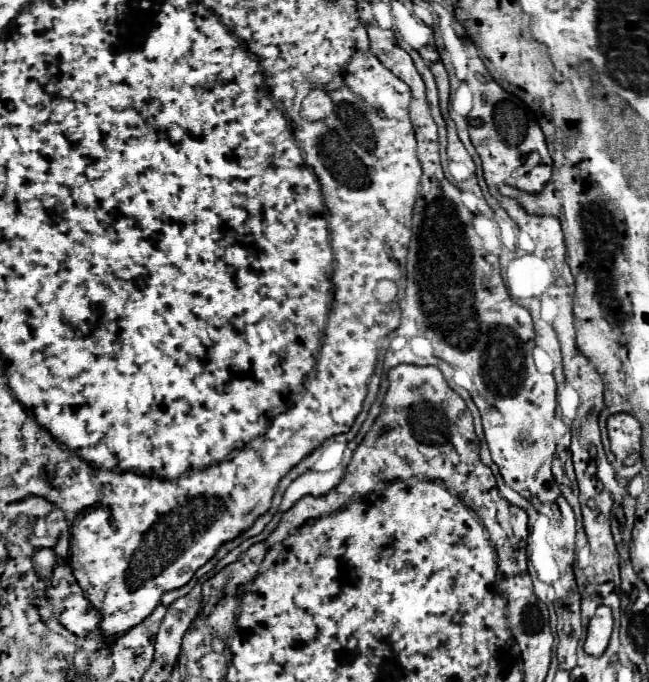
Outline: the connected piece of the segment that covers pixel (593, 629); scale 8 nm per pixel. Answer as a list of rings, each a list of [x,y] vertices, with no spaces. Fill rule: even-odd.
[[[605,605],[597,607],[595,617],[589,621],[589,627],[587,627],[587,641],[583,645],[585,647],[585,653],[599,657],[605,651],[607,643],[609,643],[611,629],[613,629],[611,609],[605,607]]]

